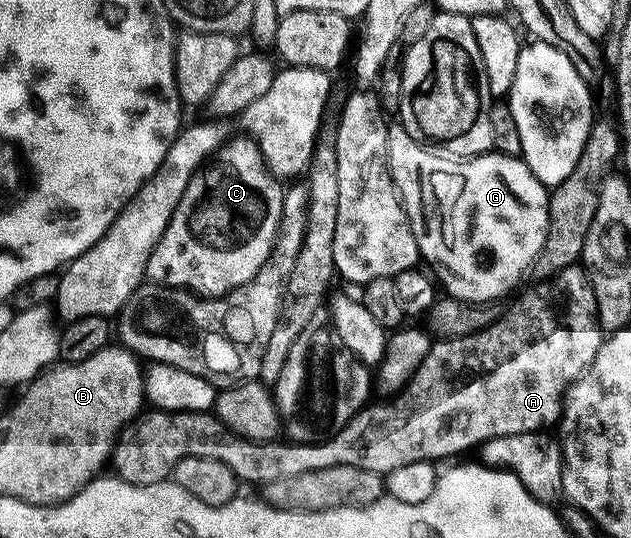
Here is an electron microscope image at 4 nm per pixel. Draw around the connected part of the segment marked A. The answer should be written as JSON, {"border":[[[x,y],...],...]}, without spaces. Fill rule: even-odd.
{"border":[[[583,266],[566,267],[551,279],[533,284],[529,291],[521,290],[511,300],[513,303],[509,305],[508,312],[505,315],[497,314],[489,327],[483,327],[469,335],[457,335],[454,339],[433,342],[422,365],[418,365],[418,369],[412,374],[412,380],[399,395],[384,402],[388,404],[382,403],[378,407],[368,405],[357,411],[355,417],[337,435],[325,439],[323,443],[255,443],[232,434],[215,414],[207,411],[148,409],[121,431],[110,460],[111,466],[116,466],[115,474],[127,483],[142,485],[165,482],[171,476],[174,465],[182,461],[182,457],[218,459],[230,465],[232,472],[244,485],[263,485],[282,477],[293,476],[294,473],[334,464],[358,465],[358,469],[370,469],[384,477],[402,465],[414,465],[414,461],[448,459],[471,447],[479,448],[487,439],[548,429],[551,423],[553,426],[559,420],[562,400],[569,384],[594,361],[602,342],[602,328],[596,318],[596,298],[592,282]]]}

